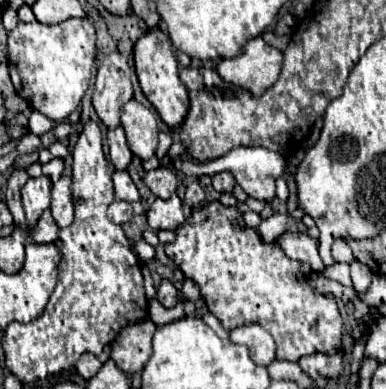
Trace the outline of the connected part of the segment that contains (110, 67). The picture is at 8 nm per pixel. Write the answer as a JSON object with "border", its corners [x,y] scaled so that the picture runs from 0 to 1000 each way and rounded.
{"border":[[[290,134],[254,170],[238,267],[264,319],[290,334],[311,324],[311,283],[342,252],[337,165],[311,134]]]}

